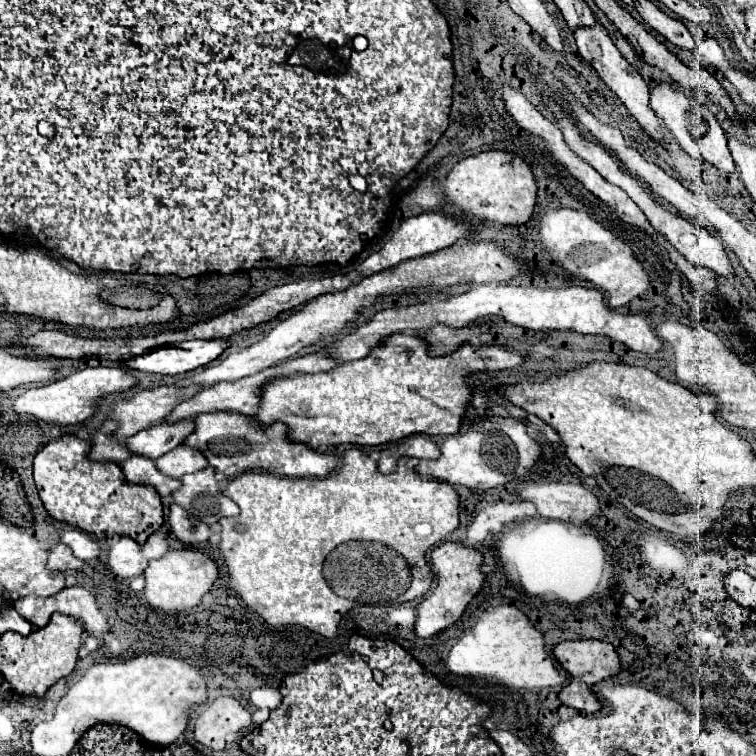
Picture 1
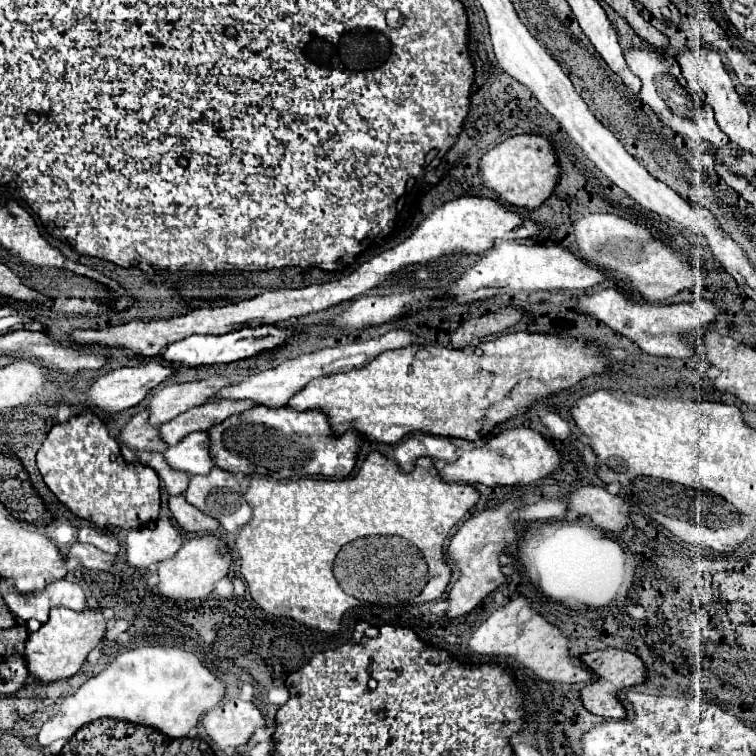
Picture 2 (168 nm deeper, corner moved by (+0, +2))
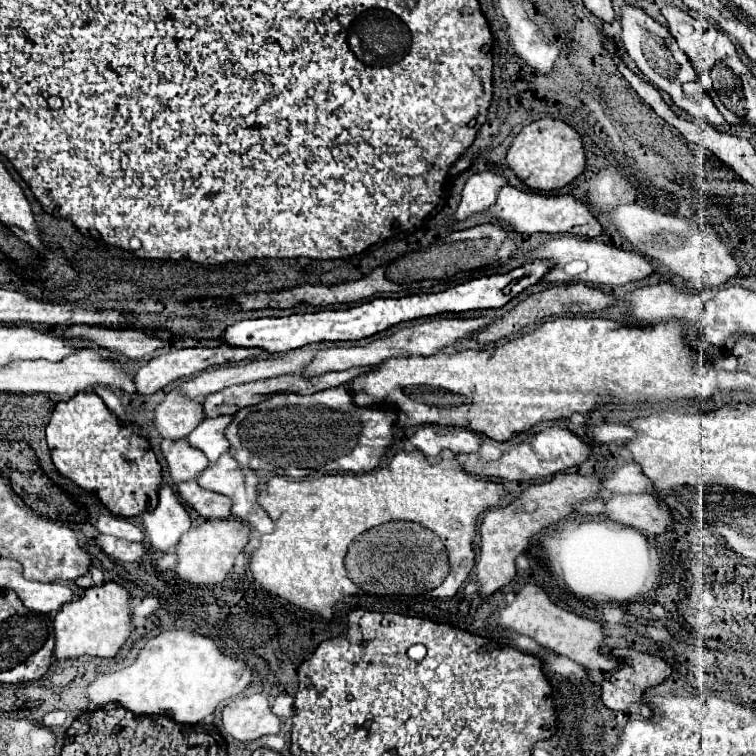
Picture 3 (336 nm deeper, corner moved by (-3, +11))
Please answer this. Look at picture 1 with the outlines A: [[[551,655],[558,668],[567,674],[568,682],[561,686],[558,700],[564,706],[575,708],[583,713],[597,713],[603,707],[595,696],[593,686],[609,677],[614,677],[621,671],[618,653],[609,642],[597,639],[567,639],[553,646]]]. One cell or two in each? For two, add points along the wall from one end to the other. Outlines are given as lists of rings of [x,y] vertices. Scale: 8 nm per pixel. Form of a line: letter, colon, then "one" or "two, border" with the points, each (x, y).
A: one

